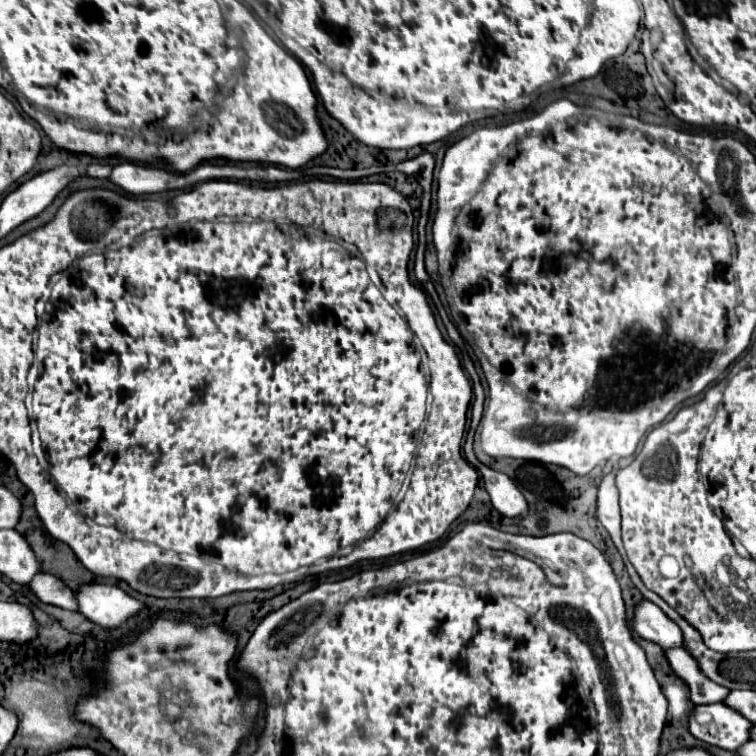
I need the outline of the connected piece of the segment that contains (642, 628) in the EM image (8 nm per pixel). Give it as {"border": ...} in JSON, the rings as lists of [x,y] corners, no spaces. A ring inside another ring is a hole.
{"border":[[[641,600],[635,604],[635,612],[633,612],[633,630],[645,638],[651,640],[655,644],[659,644],[661,648],[675,648],[675,646],[683,646],[683,634],[679,630],[679,626],[669,620],[659,606],[655,606],[649,600]]]}

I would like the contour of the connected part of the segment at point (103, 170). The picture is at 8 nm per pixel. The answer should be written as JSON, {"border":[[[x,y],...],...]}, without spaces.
{"border":[[[95,162],[91,166],[87,166],[87,176],[91,178],[107,178],[111,174],[111,166],[105,162]]]}

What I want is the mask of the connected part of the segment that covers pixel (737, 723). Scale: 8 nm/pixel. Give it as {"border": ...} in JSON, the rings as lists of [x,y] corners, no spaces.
{"border":[[[719,704],[695,706],[689,714],[689,732],[703,744],[735,750],[749,740],[751,722]]]}

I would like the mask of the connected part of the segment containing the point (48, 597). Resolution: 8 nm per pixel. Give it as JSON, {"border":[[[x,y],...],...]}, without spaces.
{"border":[[[39,572],[33,576],[33,580],[27,584],[29,590],[43,602],[43,604],[53,604],[65,610],[75,610],[75,596],[71,588],[67,588],[59,578]]]}

